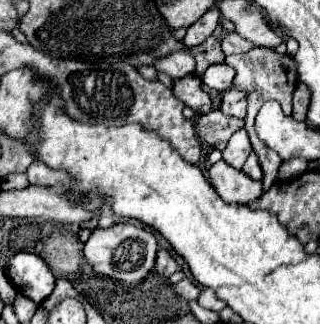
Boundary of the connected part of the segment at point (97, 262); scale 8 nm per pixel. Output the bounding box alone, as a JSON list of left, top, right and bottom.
[84,223,158,283]

